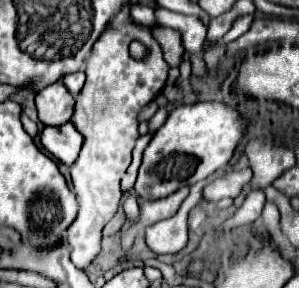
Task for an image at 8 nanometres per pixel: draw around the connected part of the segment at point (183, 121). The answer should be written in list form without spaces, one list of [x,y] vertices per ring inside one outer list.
[[[195,103],[175,107],[167,121],[157,129],[147,149],[135,181],[135,193],[141,199],[163,199],[185,185],[207,179],[217,169],[225,167],[241,139],[239,113],[225,103]]]

